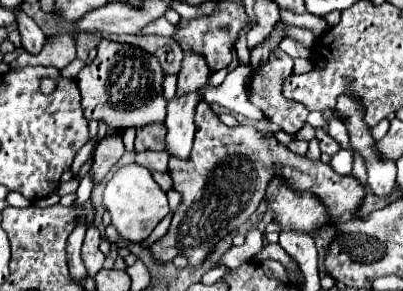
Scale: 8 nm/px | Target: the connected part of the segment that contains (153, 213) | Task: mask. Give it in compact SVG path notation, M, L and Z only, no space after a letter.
M139 163L119 167L103 191L103 205L111 213L111 223L119 235L131 243L139 243L151 235L155 225L169 213L167 195L161 191L151 171Z

